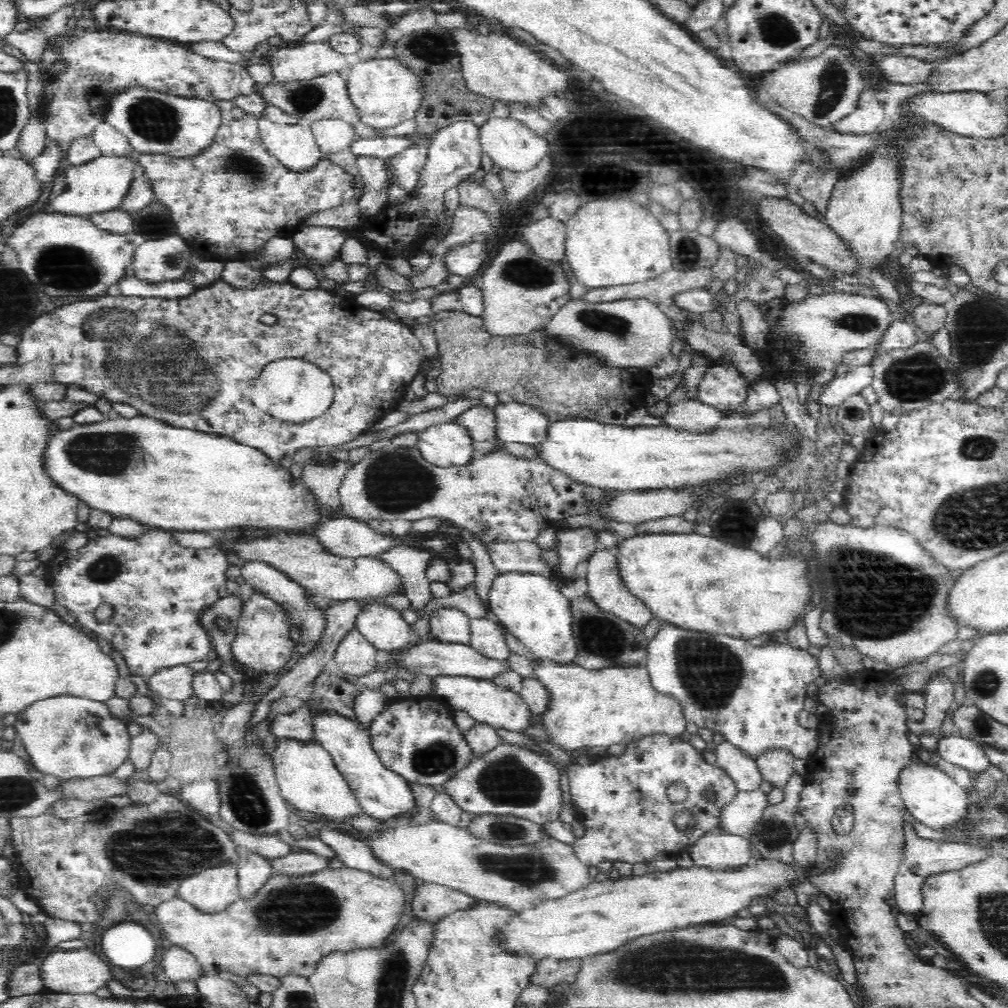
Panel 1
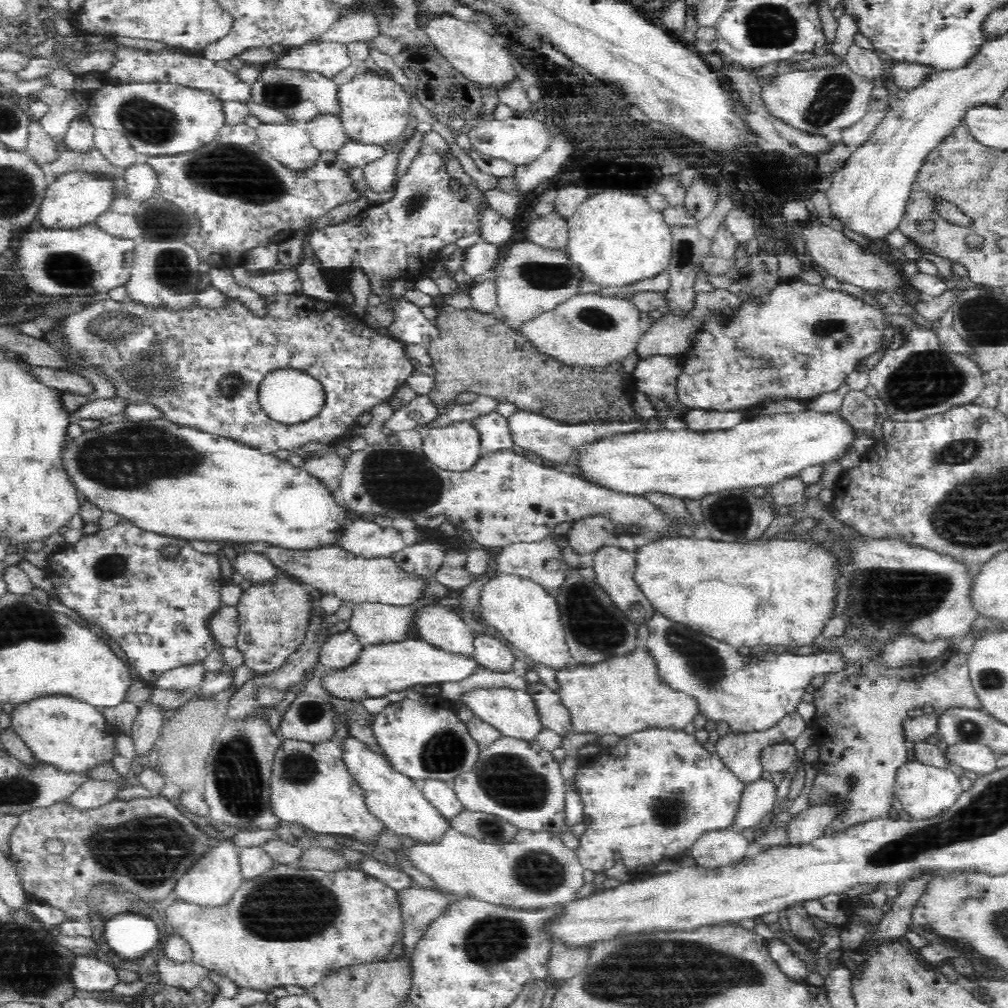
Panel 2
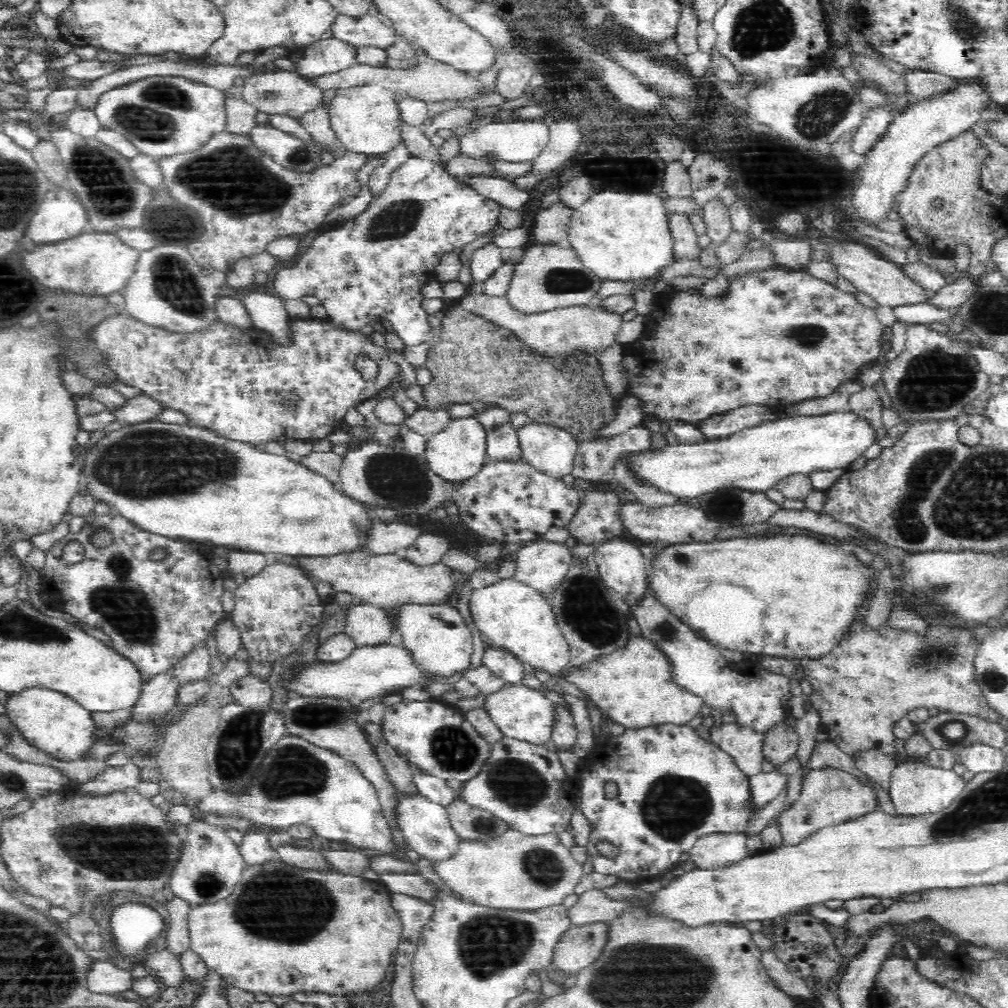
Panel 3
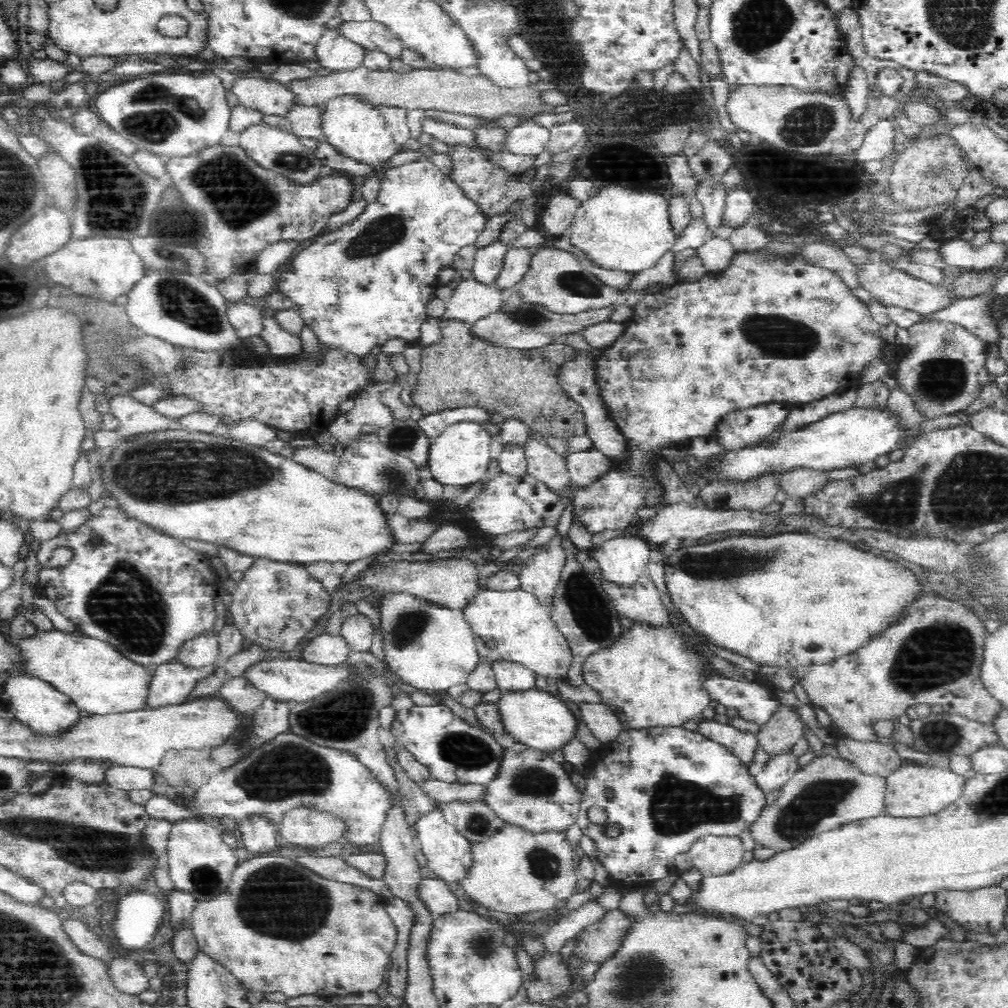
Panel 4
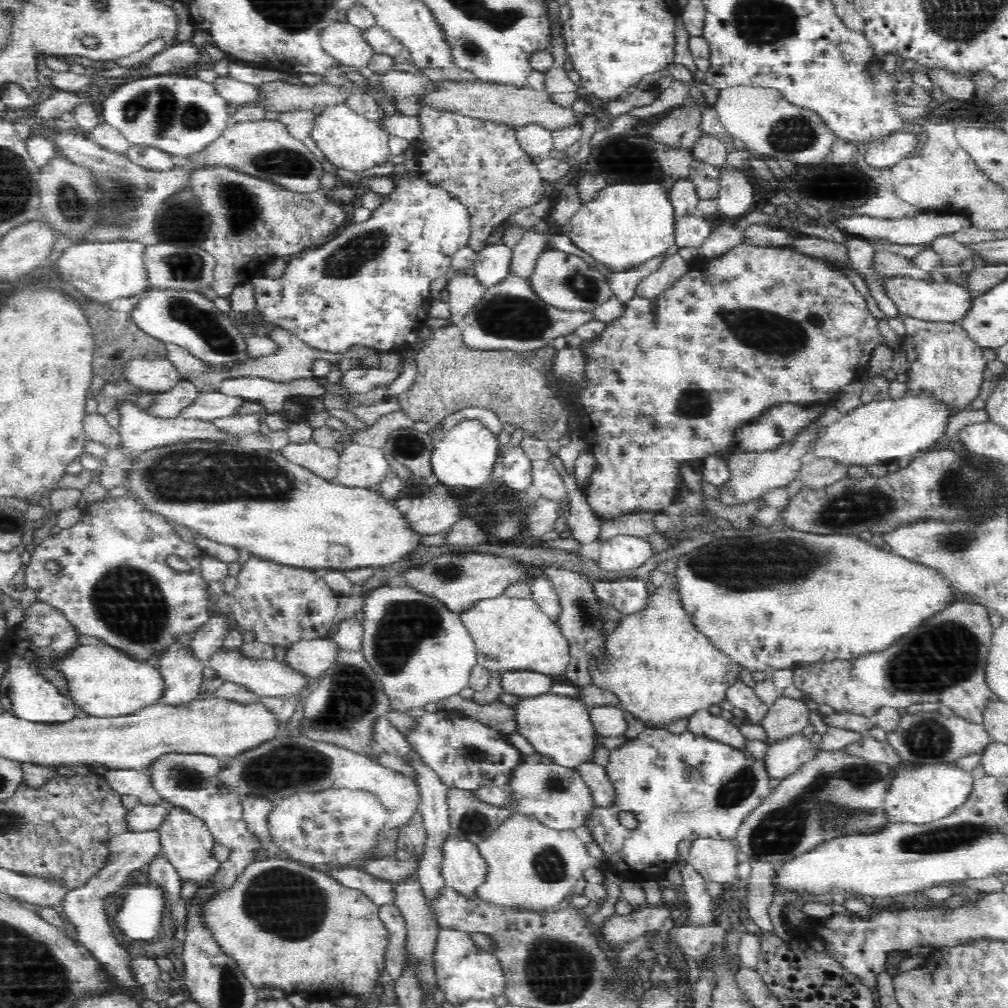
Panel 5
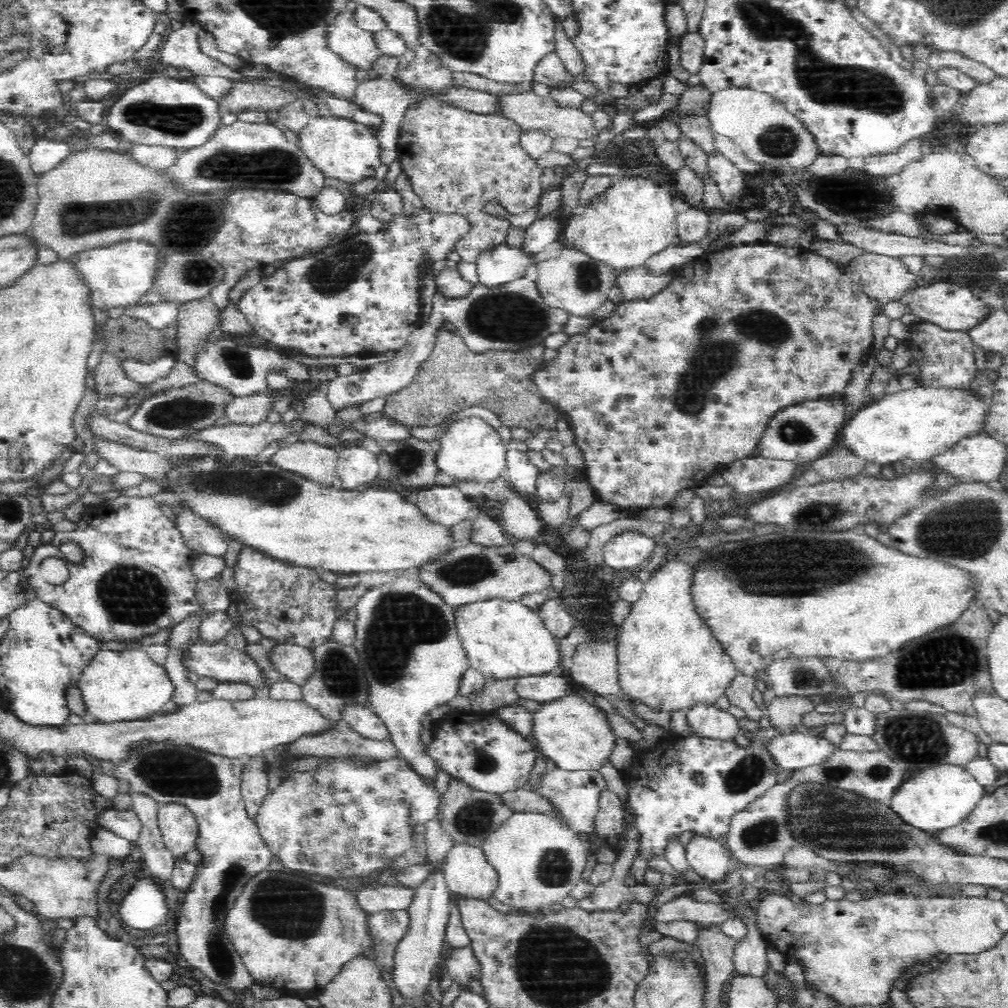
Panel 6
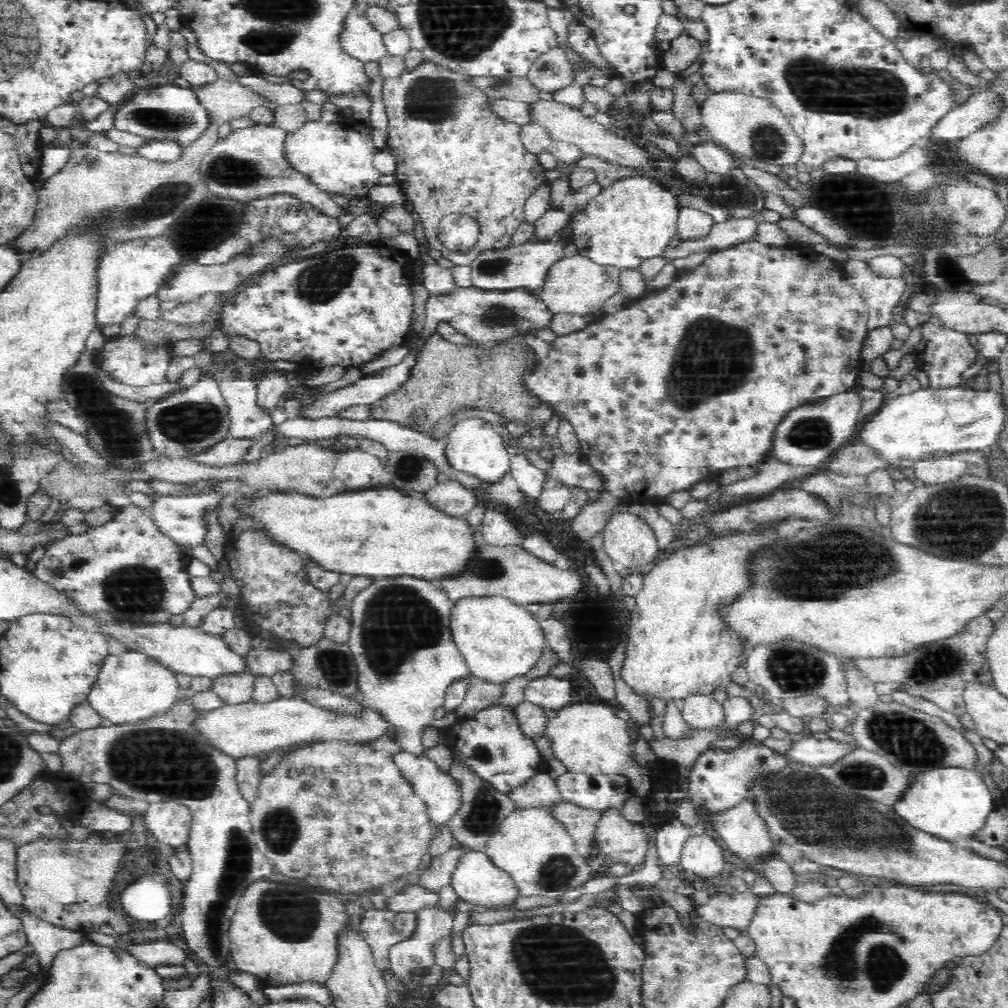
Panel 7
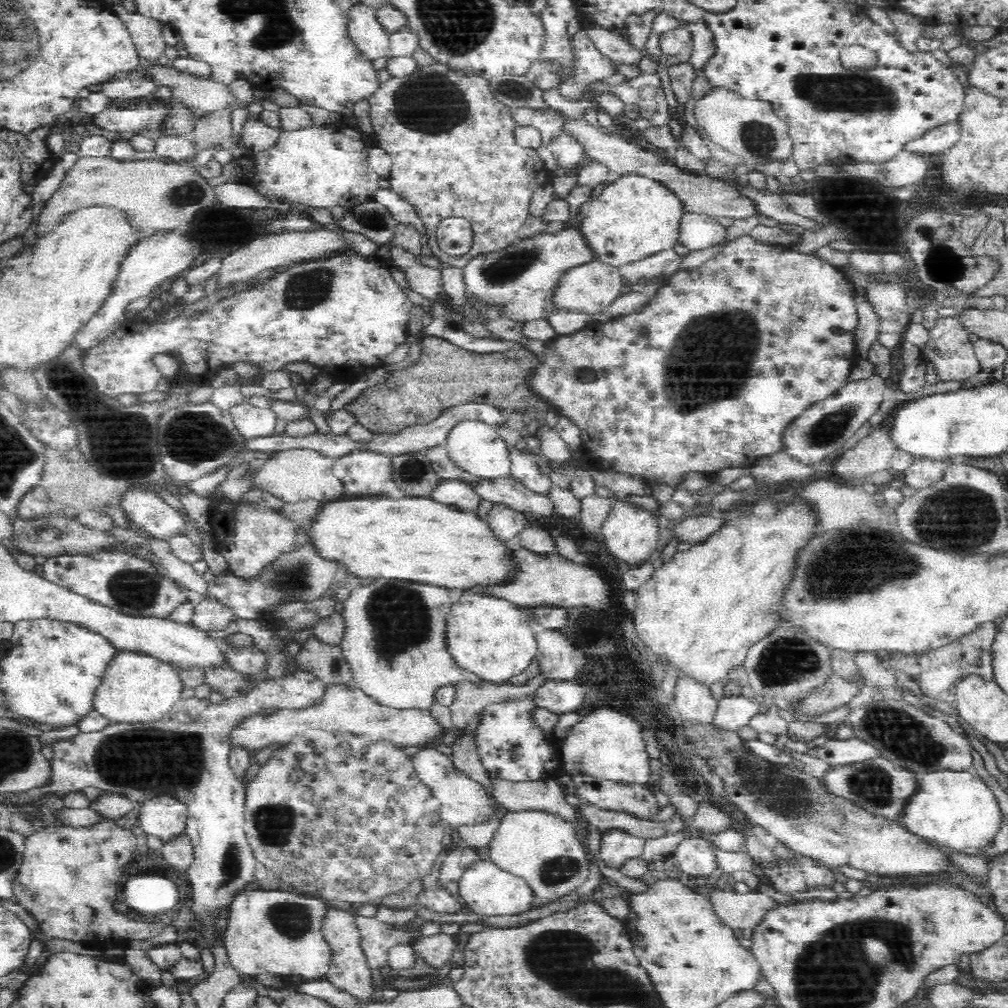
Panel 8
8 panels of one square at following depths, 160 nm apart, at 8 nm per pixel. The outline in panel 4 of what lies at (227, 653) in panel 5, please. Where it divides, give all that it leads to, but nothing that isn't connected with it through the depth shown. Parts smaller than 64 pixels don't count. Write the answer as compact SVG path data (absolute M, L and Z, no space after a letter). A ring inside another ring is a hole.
M296 657L290 659L272 658L271 660L264 659L256 662L256 664L246 666L240 677L244 677L252 687L266 693L272 699L299 703L312 700L314 697L334 690L336 684L346 678L348 665L350 665L350 662L333 667L323 667L310 664Z

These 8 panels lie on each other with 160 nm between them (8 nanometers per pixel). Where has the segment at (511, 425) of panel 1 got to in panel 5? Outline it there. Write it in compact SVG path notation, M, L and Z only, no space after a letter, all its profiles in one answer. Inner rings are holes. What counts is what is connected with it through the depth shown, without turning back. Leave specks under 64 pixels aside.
M546 458L532 461L533 484L544 498L560 501L566 497L566 489L554 464Z

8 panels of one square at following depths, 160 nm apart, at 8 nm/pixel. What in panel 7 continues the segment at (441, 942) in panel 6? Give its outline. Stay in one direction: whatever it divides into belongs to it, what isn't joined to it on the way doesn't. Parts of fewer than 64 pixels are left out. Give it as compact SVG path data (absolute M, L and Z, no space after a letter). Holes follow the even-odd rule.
M424 908L417 916L417 930L413 936L394 944L388 952L390 970L404 980L413 973L423 973L432 967L432 944L454 930L454 916L440 908Z

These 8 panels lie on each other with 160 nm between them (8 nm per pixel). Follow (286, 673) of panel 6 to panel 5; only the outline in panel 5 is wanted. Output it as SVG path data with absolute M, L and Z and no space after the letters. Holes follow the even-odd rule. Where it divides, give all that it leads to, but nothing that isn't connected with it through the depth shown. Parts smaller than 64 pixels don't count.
M328 639L301 640L286 647L282 662L308 681L322 676L334 662L334 656L336 649L332 643L328 643Z

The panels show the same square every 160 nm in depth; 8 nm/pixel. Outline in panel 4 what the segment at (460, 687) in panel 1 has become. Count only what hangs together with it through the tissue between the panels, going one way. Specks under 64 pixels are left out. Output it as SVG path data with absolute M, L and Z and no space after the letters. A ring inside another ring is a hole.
M537 689L520 692L505 691L497 705L500 707L506 735L527 747L552 754L556 750L563 752L563 748L571 740L576 740L578 719L560 696Z

